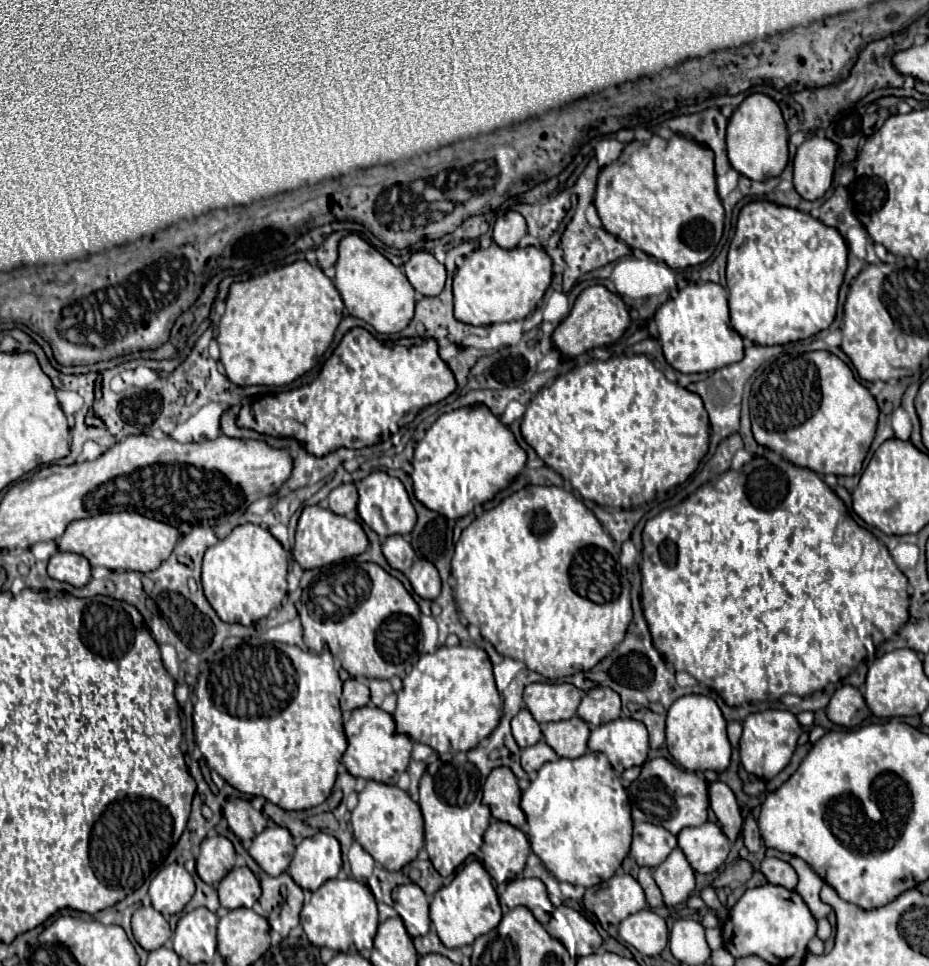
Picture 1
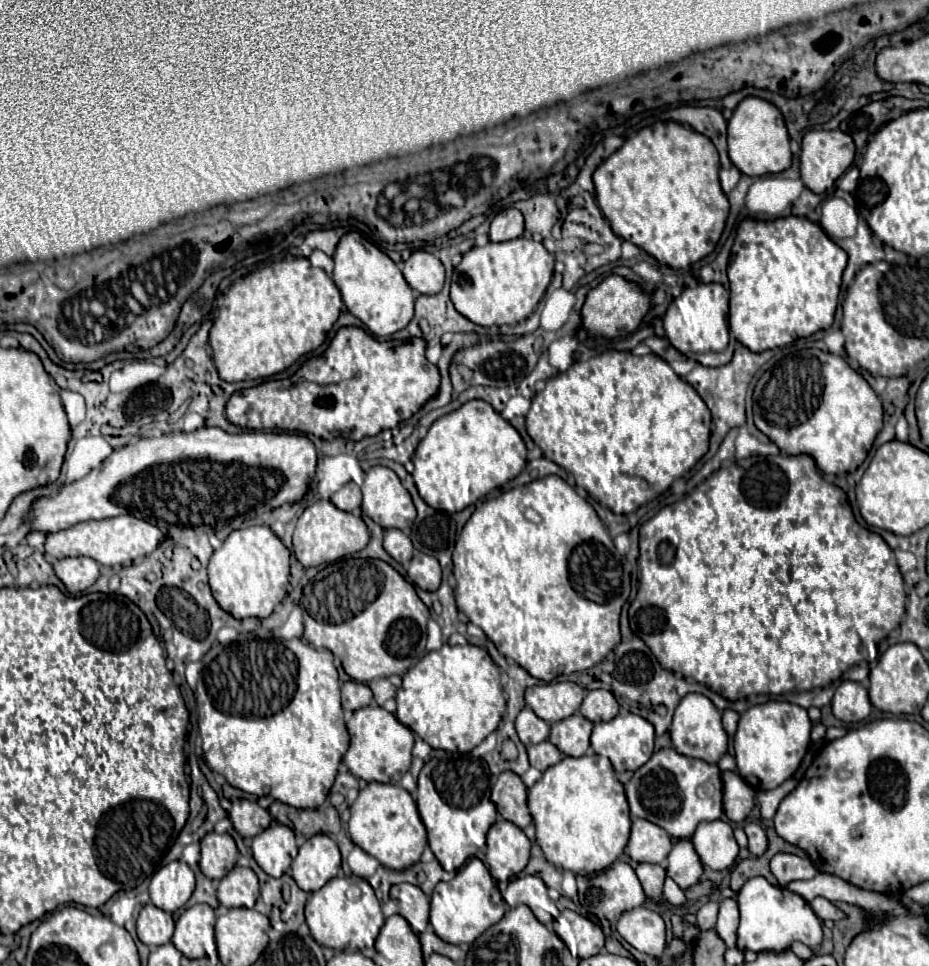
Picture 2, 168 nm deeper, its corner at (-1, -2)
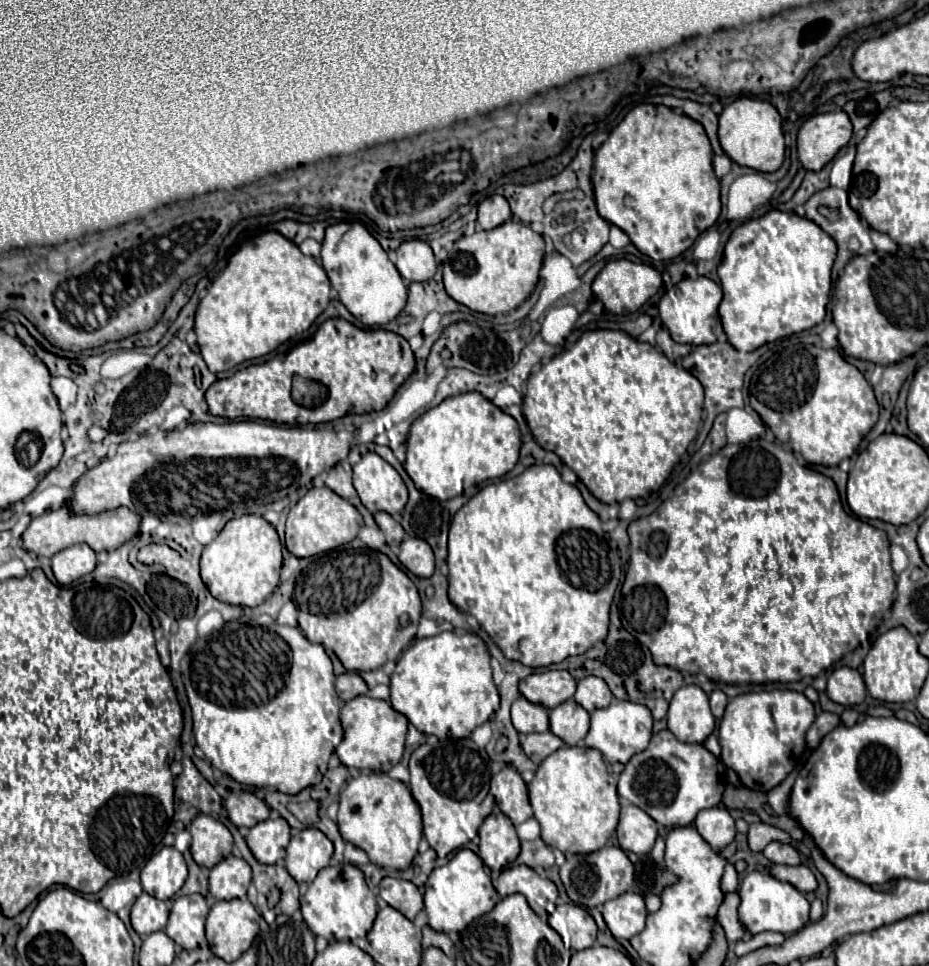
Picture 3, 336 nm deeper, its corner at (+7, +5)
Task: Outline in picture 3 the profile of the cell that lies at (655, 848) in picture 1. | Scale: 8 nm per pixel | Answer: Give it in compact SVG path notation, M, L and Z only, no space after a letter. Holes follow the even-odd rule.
M621 800L621 820L617 826L617 838L625 852L635 852L637 856L649 854L657 838L657 822L649 818L641 808L631 802Z

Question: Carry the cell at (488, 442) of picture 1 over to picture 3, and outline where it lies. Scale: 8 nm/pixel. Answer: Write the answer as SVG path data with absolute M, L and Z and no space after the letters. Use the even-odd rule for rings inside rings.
M465 392L445 398L415 418L407 438L405 472L417 490L449 500L485 480L505 476L519 460L519 426L513 416L499 410L479 392Z

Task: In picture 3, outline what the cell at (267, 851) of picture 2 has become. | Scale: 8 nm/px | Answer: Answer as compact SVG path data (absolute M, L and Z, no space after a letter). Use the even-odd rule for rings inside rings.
M281 816L263 820L249 830L247 844L259 862L275 864L285 858L285 848L289 844L289 824Z

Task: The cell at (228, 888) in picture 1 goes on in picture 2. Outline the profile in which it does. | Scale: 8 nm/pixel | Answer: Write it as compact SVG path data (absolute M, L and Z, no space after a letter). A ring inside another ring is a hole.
M233 867L217 887L217 899L225 907L251 909L259 897L259 879L249 867Z

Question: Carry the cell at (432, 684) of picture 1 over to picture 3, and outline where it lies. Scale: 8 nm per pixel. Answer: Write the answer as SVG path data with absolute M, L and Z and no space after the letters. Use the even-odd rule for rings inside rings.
M441 632L441 634L433 636L433 638L421 638L421 640L417 640L409 650L403 652L403 656L399 658L399 662L397 662L397 666L395 666L395 672L391 674L391 706L393 706L397 712L405 714L407 720L409 720L417 730L421 730L423 733L433 734L439 739L447 739L449 735L452 740L467 738L477 726L485 724L485 722L491 718L491 714L497 710L497 706L499 706L499 692L497 692L497 686L495 686L493 676L491 676L491 664L489 664L489 660L491 660L491 656L489 656L489 652L487 652L485 642L483 642L477 634L471 634L471 632L463 632L463 634L461 634L461 632Z

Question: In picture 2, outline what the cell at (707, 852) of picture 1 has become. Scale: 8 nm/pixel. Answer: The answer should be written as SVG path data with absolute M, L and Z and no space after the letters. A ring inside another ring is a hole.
M721 819L711 823L701 823L695 829L691 843L697 855L701 857L701 863L713 871L731 867L739 853L731 825Z

